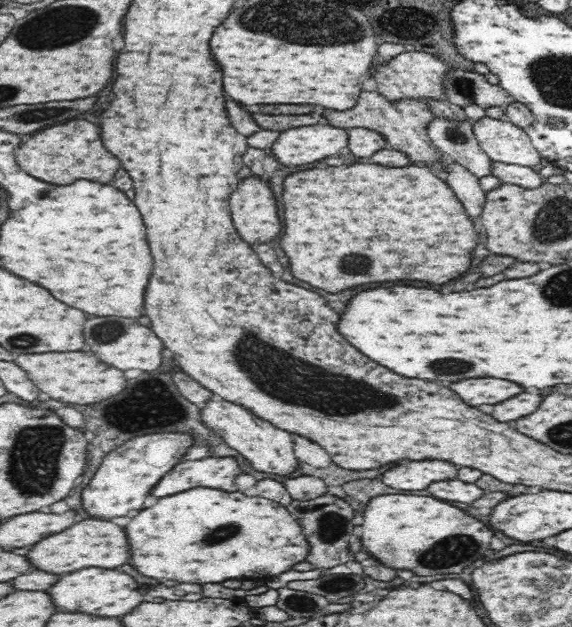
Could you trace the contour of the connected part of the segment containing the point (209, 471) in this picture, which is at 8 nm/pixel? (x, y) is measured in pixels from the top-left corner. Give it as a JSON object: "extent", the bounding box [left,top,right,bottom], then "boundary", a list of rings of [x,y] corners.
{"extent":[152,456,242,498],"boundary":[[[212,456],[202,460],[178,462],[174,470],[169,470],[154,486],[152,494],[164,498],[200,486],[234,492],[234,478],[242,473],[241,468],[240,463],[231,456]]]}

